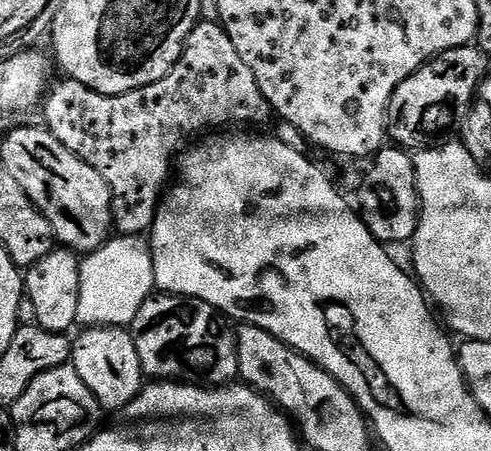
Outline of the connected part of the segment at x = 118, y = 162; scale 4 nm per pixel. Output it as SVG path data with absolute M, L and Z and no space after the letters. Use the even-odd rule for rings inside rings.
M209 19L199 21L194 28L190 38L186 40L182 60L175 65L173 71L148 87L140 87L136 91L113 97L100 95L78 81L62 79L53 89L54 86L45 94L44 104L40 109L45 117L45 128L49 129L52 135L56 135L56 139L60 139L60 143L64 143L68 151L72 151L80 159L84 159L84 163L96 167L96 171L104 175L110 193L114 196L115 230L127 237L145 234L154 224L158 202L162 200L164 190L171 180L176 158L195 138L211 131L222 131L225 125L246 127L249 121L258 125L272 113L256 83L256 75L252 75L248 63L240 59L232 39L228 39L226 28L217 20Z

